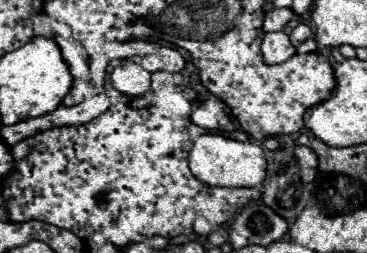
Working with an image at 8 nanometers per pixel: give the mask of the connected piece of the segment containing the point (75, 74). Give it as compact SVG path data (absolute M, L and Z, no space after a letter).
M55 34L53 40L59 44L61 48L61 56L69 68L69 74L73 80L79 80L79 78L87 78L89 72L87 72L87 60L81 52L81 44L75 44L71 40L65 40L63 36Z

